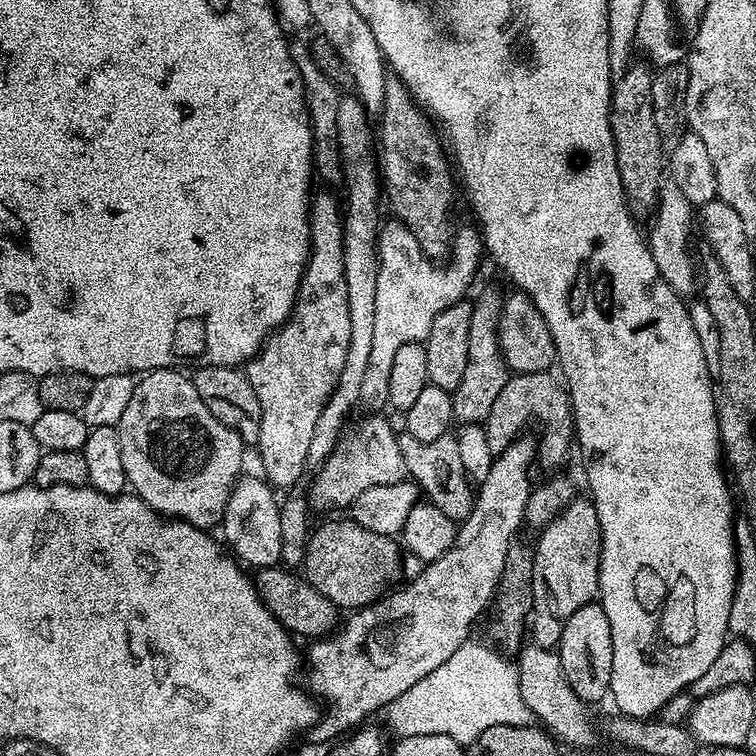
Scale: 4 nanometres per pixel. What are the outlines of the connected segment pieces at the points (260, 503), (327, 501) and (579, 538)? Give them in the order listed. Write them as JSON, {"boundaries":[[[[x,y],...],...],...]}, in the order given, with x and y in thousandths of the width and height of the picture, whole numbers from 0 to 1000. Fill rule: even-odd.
{"boundaries":[[[[319,628],[312,642],[307,644],[294,689],[294,700],[296,698],[294,714],[319,747],[333,754],[362,751],[370,746],[373,733],[372,663],[368,659],[365,661],[366,652],[353,634],[343,628],[341,631],[328,628]]],[[[492,548],[488,556],[476,561],[476,567],[446,591],[426,619],[418,636],[413,640],[410,667],[418,672],[459,673],[479,653],[495,643],[516,643],[536,634],[534,607],[529,594],[529,577],[513,562],[512,554],[503,548]]],[[[758,659],[714,705],[714,716],[708,716],[706,738],[706,791],[701,816],[701,844],[714,857],[734,858],[743,844],[754,812],[770,807],[770,802],[784,798],[794,782],[794,729],[796,728],[796,701],[791,690],[791,675],[782,660]]]]}

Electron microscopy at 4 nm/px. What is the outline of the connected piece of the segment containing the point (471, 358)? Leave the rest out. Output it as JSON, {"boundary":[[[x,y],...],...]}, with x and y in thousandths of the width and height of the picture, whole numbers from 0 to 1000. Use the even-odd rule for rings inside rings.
{"boundary":[[[640,386],[628,394],[622,415],[620,456],[618,459],[616,489],[612,491],[611,503],[598,520],[598,536],[603,549],[602,560],[639,562],[653,537],[664,511],[669,511],[675,488],[659,447],[661,417],[667,409],[667,392],[656,386]]]}

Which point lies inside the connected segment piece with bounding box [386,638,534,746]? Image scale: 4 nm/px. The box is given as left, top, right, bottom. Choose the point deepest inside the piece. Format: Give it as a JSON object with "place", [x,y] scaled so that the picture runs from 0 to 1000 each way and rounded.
{"place":[630,910]}

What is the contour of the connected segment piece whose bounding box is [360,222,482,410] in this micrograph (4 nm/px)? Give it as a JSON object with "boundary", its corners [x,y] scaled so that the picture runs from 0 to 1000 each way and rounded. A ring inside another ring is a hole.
{"boundary":[[[509,295],[501,303],[500,313],[501,349],[499,352],[499,388],[496,390],[495,447],[491,448],[489,476],[484,495],[480,497],[476,526],[476,534],[480,538],[492,540],[487,542],[508,542],[503,540],[512,541],[515,538],[516,483],[521,479],[521,472],[526,470],[526,458],[561,452],[569,442],[569,434],[579,415],[619,392],[619,380],[623,378],[624,369],[628,368],[630,358],[635,354],[635,339],[638,340],[638,312],[628,300],[624,300],[626,303],[608,300],[602,303],[597,335],[591,340],[590,348],[583,352],[557,331],[548,310],[542,310],[533,296],[517,295]]]}

